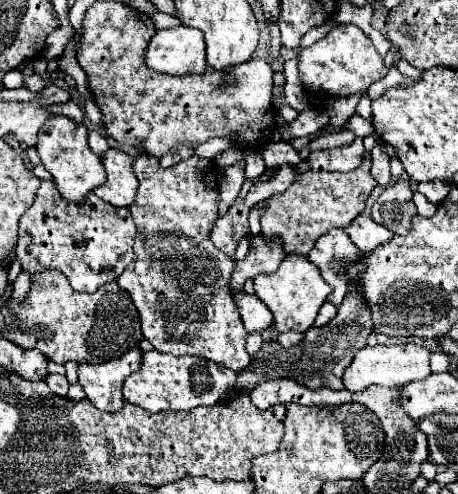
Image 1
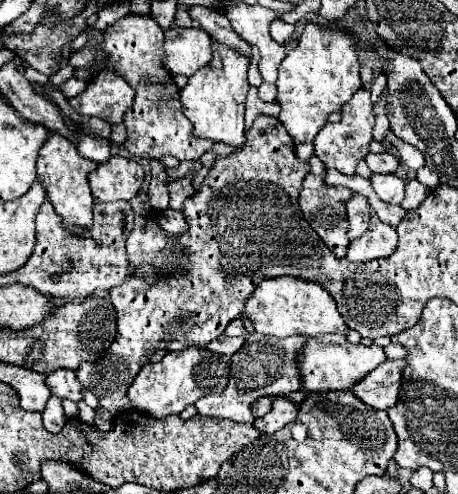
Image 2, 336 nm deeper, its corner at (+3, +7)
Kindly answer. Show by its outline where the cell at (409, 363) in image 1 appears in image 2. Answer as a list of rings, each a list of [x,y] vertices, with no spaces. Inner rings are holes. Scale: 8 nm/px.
[[[324,334],[324,336],[308,338],[308,344],[304,344],[304,348],[300,350],[300,356],[296,358],[304,390],[308,390],[308,392],[348,390],[352,384],[362,380],[368,372],[372,372],[384,360],[386,360],[386,354],[380,346],[376,346],[376,344],[352,346],[346,340],[346,336],[338,336],[338,334]]]

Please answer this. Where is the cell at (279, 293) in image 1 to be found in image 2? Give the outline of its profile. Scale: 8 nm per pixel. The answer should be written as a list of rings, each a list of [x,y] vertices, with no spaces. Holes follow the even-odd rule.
[[[280,276],[280,278],[270,278],[262,280],[260,286],[254,290],[254,294],[248,298],[248,304],[244,308],[244,318],[248,318],[254,324],[254,330],[258,334],[266,336],[276,336],[276,338],[288,338],[288,336],[320,336],[320,334],[348,334],[348,326],[340,312],[336,310],[336,302],[332,296],[316,282],[306,282],[290,276]]]

